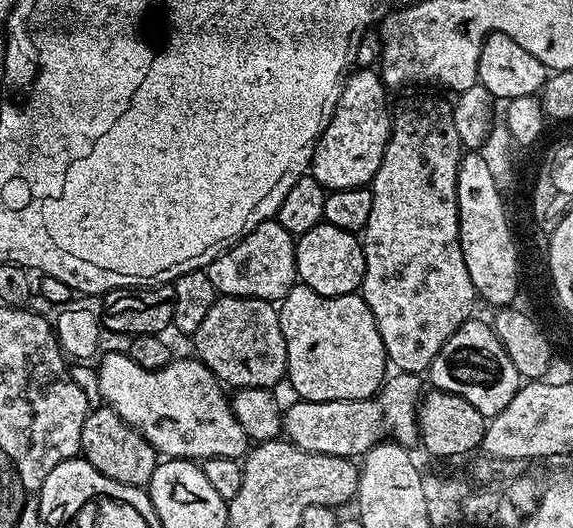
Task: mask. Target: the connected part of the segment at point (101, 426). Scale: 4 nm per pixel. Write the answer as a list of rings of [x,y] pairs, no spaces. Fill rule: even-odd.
[[[109,406],[88,410],[85,425],[81,429],[81,455],[105,477],[121,485],[146,488],[153,477],[157,462],[157,452],[149,441],[135,427],[131,427]]]

